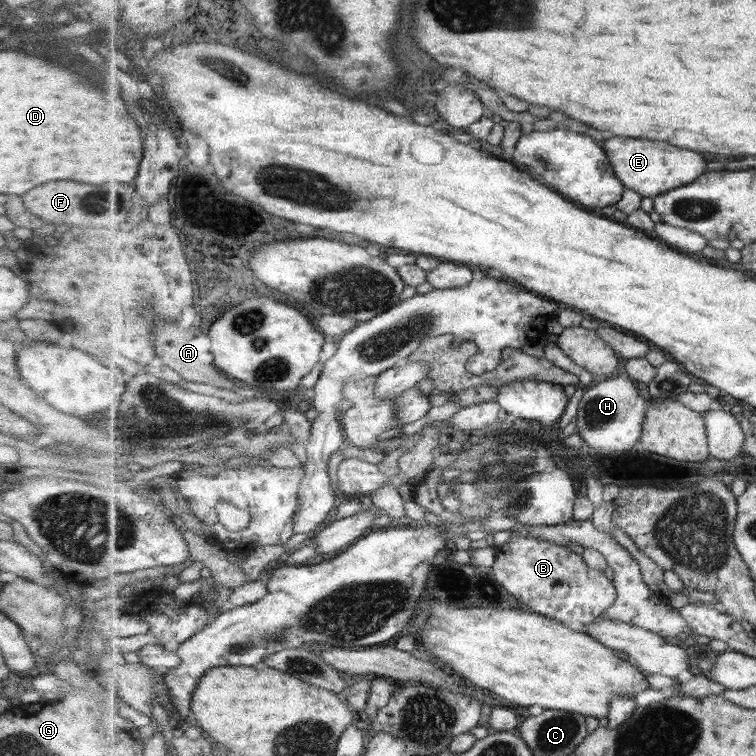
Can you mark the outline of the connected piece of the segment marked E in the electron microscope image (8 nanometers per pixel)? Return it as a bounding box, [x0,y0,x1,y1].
[603,138,707,197]

